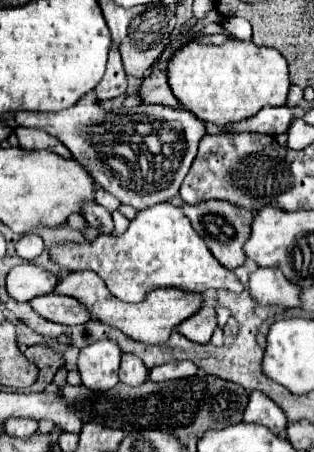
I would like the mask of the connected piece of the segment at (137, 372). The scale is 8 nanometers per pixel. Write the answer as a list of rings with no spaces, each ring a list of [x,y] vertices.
[[[122,354],[122,364],[120,364],[120,382],[128,386],[138,386],[148,378],[148,370],[142,364],[142,360],[134,354]]]

